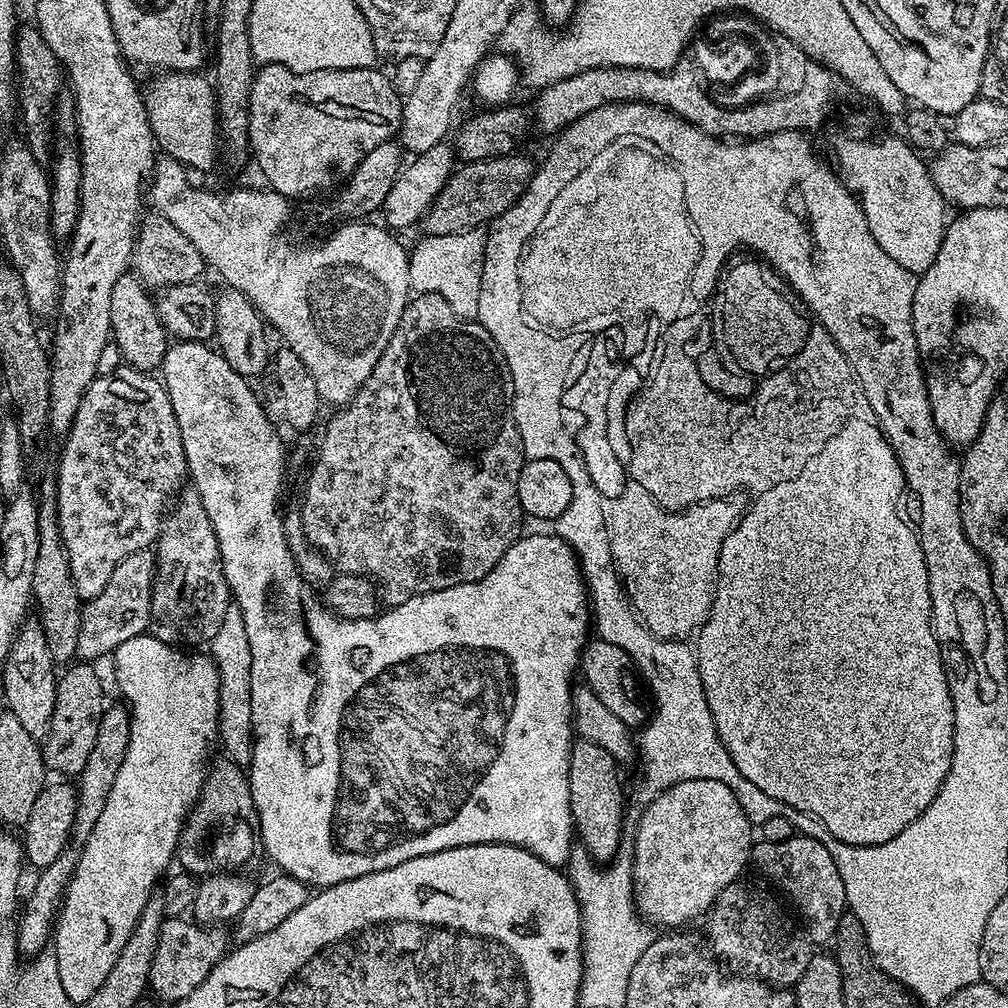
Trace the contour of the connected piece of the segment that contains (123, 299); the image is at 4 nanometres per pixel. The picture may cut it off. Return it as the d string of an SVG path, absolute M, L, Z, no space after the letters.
M126 274L114 282L114 291L110 293L110 322L112 323L111 339L114 348L120 351L125 365L137 368L140 372L155 373L163 365L170 347L168 331L158 318L155 299L143 280L135 274Z

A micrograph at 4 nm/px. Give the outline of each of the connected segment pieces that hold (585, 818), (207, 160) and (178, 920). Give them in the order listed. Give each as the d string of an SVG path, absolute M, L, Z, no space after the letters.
M579 738L573 739L570 750L570 814L578 844L585 848L592 860L611 862L617 858L620 835L624 832L624 788L620 785L618 761L602 746L594 746Z
M164 72L144 96L152 137L159 151L173 158L189 170L208 172L218 160L218 117L216 89L213 81L195 72Z
M183 917L168 918L160 927L158 950L154 950L154 962L150 966L148 979L151 995L156 995L160 1000L176 1003L192 994L217 962L227 955L230 946L223 929L186 921Z

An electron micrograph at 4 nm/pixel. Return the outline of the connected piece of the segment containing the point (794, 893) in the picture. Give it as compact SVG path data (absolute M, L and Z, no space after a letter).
M793 834L786 842L761 839L753 843L750 860L773 884L771 887L796 907L795 915L802 921L803 931L813 945L819 946L827 940L829 943L835 937L840 919L848 908L846 886L838 874L838 866L834 866L834 858L830 858L830 850L826 850L822 842L799 834Z

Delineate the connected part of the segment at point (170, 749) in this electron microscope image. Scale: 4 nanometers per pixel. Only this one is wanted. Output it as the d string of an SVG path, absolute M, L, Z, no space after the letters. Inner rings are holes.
M145 634L126 638L126 642L122 642L122 646L118 646L110 654L112 672L116 675L116 684L120 687L121 694L128 699L126 707L132 718L130 742L126 746L126 758L122 758L122 766L118 769L118 778L114 778L114 787L110 790L110 798L106 798L106 807L103 808L98 823L94 825L94 830L90 830L90 838L80 851L76 875L68 883L68 891L64 894L64 902L60 905L58 919L54 925L54 951L58 962L58 978L62 978L62 987L66 989L66 998L70 998L73 1005L76 1006L83 1006L92 997L94 990L98 990L98 986L102 986L102 982L106 982L106 977L109 976L110 970L114 970L114 962L118 962L118 956L122 954L122 948L126 946L126 940L130 938L146 902L157 891L162 877L169 871L168 863L173 863L176 843L180 841L180 832L184 828L190 806L200 799L200 791L204 788L206 773L210 768L208 759L212 756L212 747L216 748L220 739L219 704L222 689L220 669L211 655L191 656L188 652L191 651L181 650L179 647L162 642L154 635Z

